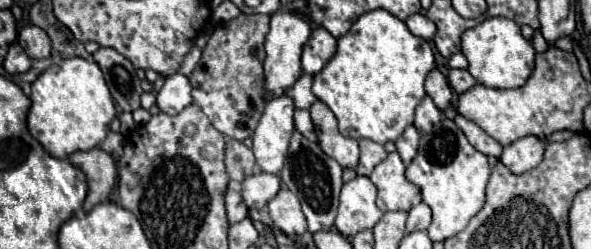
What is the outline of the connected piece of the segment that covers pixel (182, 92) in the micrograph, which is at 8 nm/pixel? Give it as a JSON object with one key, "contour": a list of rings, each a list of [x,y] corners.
{"contour":[[[175,73],[171,77],[165,79],[159,95],[157,95],[157,105],[163,113],[167,115],[177,115],[179,111],[183,111],[187,105],[193,103],[191,97],[191,83],[189,77]]]}

